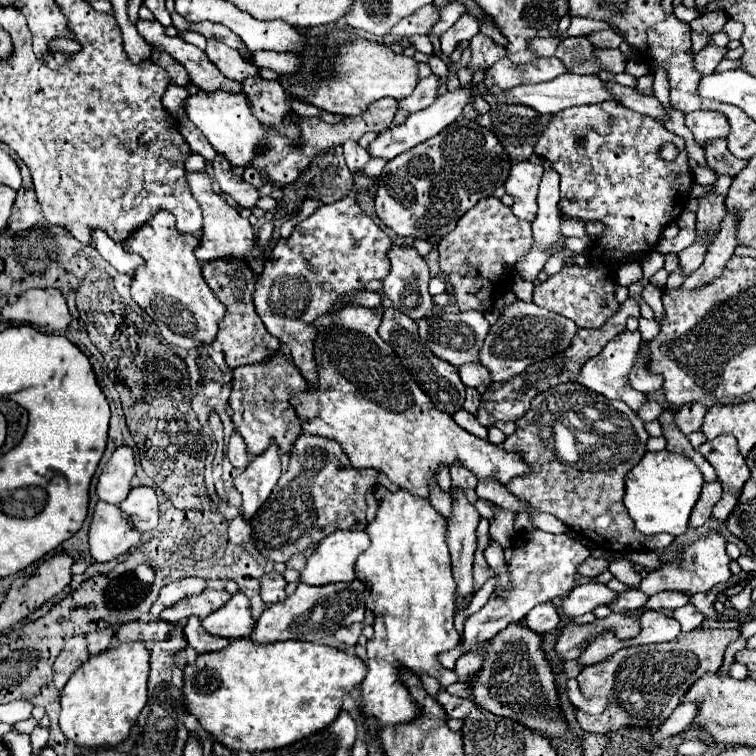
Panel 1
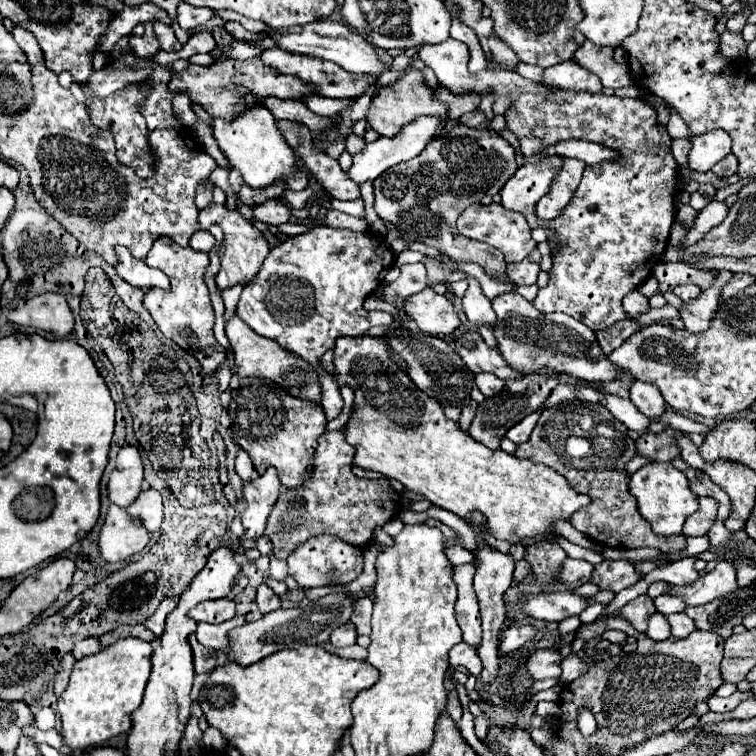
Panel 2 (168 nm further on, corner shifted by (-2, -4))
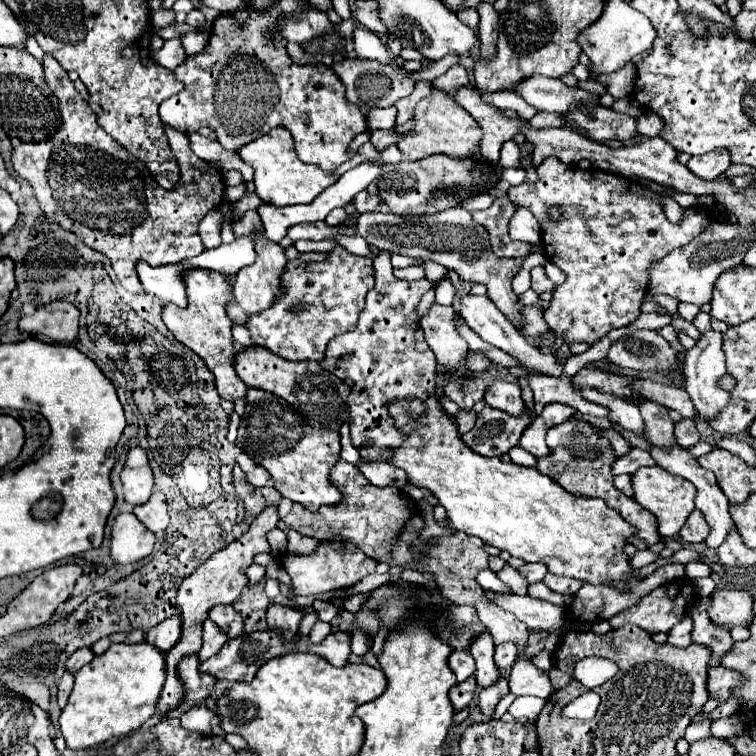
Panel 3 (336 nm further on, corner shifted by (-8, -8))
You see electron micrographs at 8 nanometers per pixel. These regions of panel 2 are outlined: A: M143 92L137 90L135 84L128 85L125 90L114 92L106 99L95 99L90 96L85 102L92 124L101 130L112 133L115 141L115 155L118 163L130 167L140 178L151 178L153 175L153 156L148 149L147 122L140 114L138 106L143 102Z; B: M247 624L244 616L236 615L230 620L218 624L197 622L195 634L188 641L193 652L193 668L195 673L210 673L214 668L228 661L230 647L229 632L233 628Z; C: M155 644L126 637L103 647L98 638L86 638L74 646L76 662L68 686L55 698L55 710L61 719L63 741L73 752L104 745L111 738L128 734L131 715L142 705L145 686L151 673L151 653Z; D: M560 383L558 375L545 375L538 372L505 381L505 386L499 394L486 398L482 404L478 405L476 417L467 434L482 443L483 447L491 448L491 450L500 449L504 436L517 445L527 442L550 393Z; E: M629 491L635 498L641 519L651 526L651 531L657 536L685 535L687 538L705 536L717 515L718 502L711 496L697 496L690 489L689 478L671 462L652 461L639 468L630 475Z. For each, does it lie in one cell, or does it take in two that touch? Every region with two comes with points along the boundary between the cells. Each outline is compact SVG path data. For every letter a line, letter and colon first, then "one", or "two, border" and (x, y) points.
A: one
B: two, border (195, 634), (195, 637), (204, 645), (215, 650), (222, 650), (225, 653)
C: two, border (103, 647), (95, 653), (84, 655), (77, 661)
D: two, border (541, 409), (525, 415), (505, 435)
E: two, border (699, 497), (697, 508), (682, 524), (683, 534)

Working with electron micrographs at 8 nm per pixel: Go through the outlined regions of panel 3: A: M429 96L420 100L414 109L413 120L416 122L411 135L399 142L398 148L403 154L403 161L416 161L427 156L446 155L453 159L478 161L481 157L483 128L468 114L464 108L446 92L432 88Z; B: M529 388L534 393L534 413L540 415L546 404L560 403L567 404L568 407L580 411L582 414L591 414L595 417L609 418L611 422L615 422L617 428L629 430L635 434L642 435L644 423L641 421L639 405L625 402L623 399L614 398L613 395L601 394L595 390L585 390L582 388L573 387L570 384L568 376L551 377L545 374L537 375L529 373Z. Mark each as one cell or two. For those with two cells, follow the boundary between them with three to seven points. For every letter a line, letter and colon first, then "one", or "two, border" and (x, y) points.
A: one
B: two, border (575, 387), (582, 396), (596, 403), (601, 403), (608, 410), (609, 417)

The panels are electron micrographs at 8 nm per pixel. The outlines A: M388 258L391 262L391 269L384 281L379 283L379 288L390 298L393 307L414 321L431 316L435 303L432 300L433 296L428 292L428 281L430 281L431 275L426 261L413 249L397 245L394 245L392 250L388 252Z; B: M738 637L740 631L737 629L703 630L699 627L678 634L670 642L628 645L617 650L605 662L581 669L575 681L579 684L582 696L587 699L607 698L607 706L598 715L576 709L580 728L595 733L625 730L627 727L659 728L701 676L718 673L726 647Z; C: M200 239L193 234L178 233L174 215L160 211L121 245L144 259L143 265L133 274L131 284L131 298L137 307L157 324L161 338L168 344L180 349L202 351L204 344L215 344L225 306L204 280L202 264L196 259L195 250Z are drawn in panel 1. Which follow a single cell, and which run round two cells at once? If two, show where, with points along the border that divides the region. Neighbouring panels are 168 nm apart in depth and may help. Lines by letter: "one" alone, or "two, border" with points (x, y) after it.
A: one
B: one
C: one

